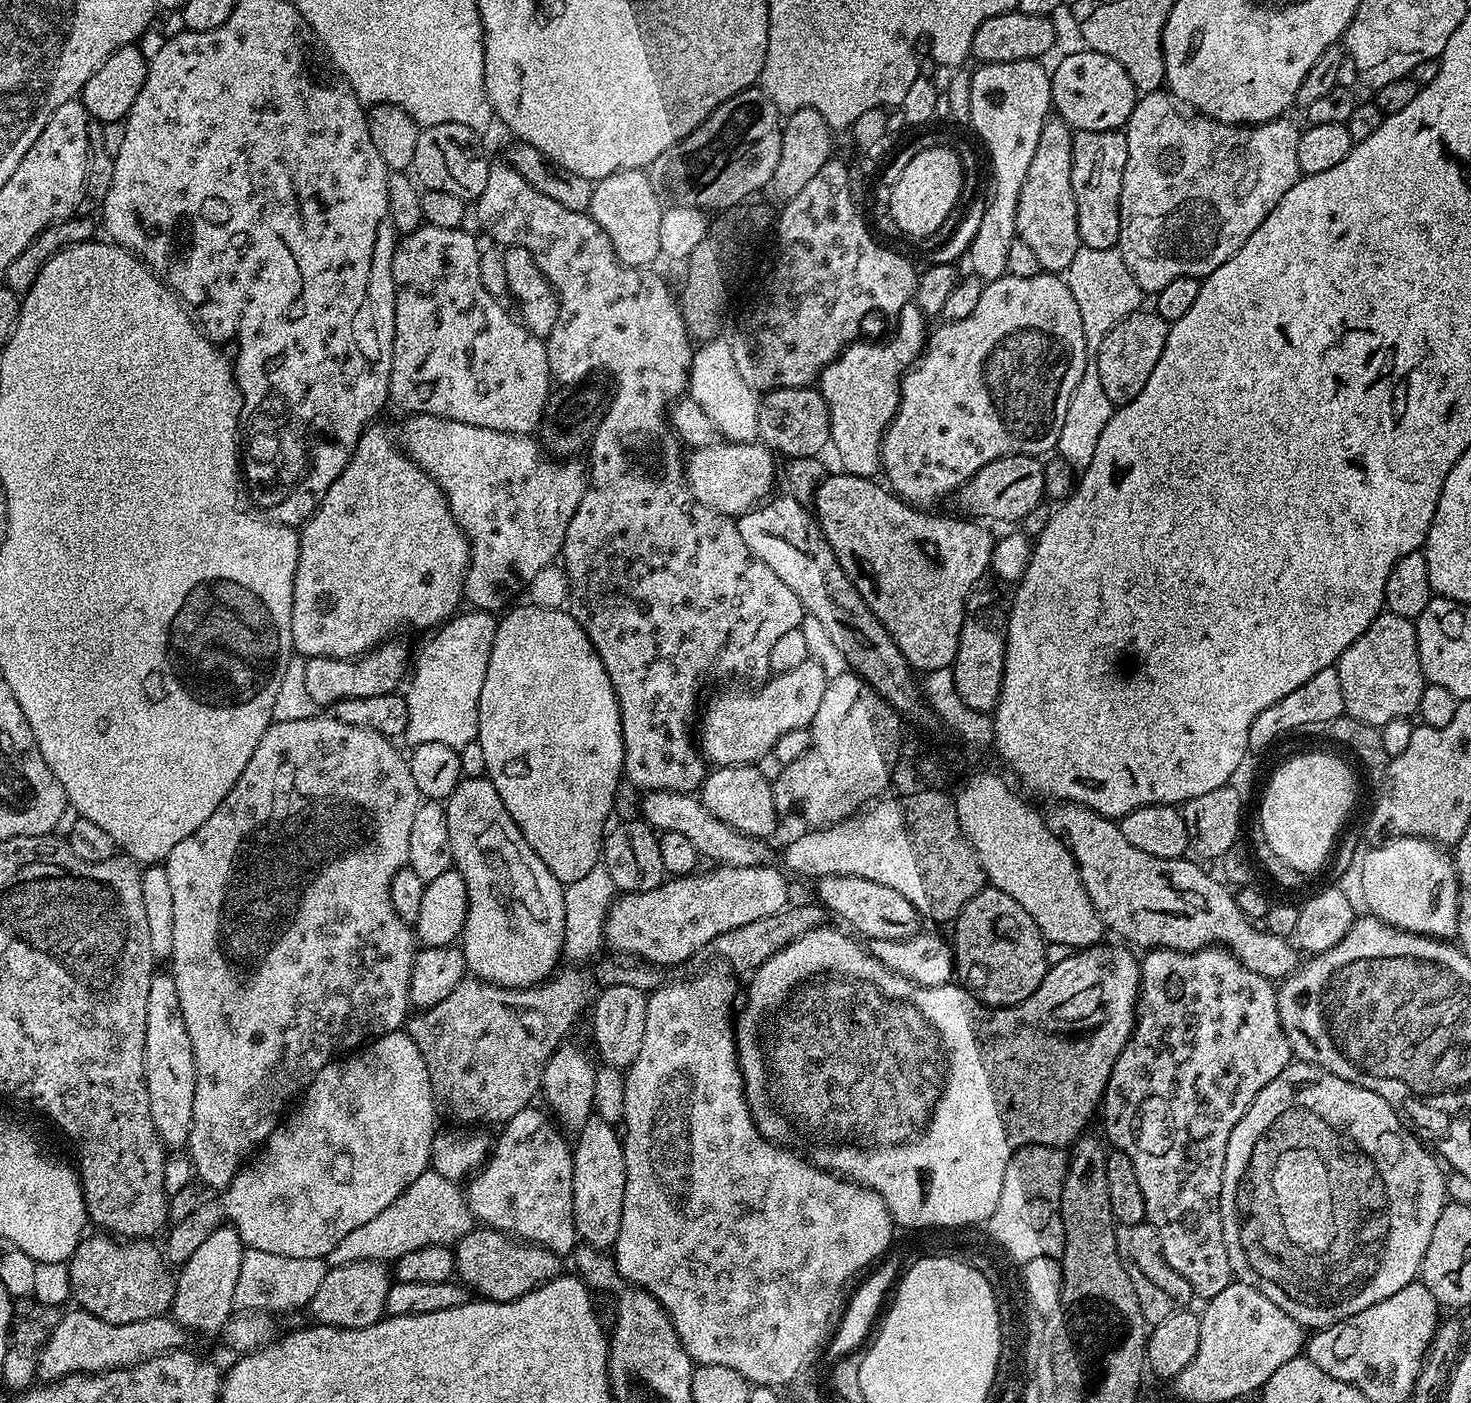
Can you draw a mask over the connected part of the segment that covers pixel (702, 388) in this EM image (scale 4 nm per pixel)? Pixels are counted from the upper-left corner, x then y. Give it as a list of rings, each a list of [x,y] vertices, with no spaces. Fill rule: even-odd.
[[[717,338],[701,343],[693,351],[687,391],[690,399],[706,410],[710,422],[714,422],[717,433],[725,441],[752,442],[757,439],[756,415],[761,397],[750,386],[746,386],[746,382],[742,382],[742,374],[738,374],[738,366],[734,366],[732,345],[727,339]]]

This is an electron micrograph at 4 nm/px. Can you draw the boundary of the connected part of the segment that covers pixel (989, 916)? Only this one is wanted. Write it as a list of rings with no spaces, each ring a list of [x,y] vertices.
[[[991,886],[981,888],[977,896],[966,902],[954,927],[955,975],[981,1004],[990,1008],[1015,1008],[1038,990],[1050,967],[1049,949],[1034,918],[1010,894],[1002,894],[1002,890]]]

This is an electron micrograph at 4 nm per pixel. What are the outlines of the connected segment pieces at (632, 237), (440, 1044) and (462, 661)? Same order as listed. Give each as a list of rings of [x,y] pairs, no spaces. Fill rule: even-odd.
[[[627,168],[593,183],[587,213],[594,218],[594,222],[598,222],[598,226],[602,226],[620,261],[630,268],[642,268],[655,265],[652,263],[661,259],[658,246],[661,211],[662,197],[652,185],[647,171]]]
[[[580,966],[568,967],[572,968],[562,969],[557,976],[552,976],[549,980],[541,979],[533,984],[531,988],[503,988],[497,984],[488,984],[485,980],[465,978],[461,980],[458,986],[454,986],[454,990],[450,990],[450,994],[446,994],[446,998],[442,998],[442,1002],[438,1002],[438,1006],[425,1008],[419,1014],[409,1015],[406,1021],[406,1031],[414,1042],[414,1046],[418,1046],[418,1054],[422,1054],[422,1062],[426,1062],[426,1070],[430,1074],[432,1097],[436,1103],[437,1113],[441,1117],[449,1116],[450,1119],[456,1120],[452,1122],[459,1122],[464,1126],[484,1126],[482,1124],[502,1126],[507,1120],[514,1118],[514,1114],[518,1114],[523,1108],[529,1107],[535,1101],[532,1100],[535,1096],[537,1099],[538,1093],[541,1091],[540,1083],[542,1082],[542,1074],[546,1070],[546,1062],[556,1053],[557,1048],[565,1043],[567,1036],[564,1035],[571,1030],[572,1023],[579,1018],[583,1010],[585,1013],[586,1005],[594,996],[591,974],[583,972],[580,969],[583,967]]]
[[[467,611],[439,625],[434,632],[436,637],[421,650],[417,660],[415,657],[406,684],[408,725],[403,739],[409,740],[409,745],[442,742],[458,750],[476,739],[478,702],[482,698],[482,682],[486,682],[486,666],[498,620],[491,612]]]

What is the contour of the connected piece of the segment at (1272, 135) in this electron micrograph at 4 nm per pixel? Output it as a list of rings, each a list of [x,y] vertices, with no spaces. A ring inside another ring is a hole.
[[[1167,91],[1146,92],[1137,99],[1134,110],[1130,114],[1126,125],[1128,138],[1128,153],[1126,154],[1126,170],[1122,174],[1122,194],[1120,195],[1120,243],[1118,245],[1122,258],[1126,262],[1126,270],[1134,274],[1134,282],[1138,282],[1141,293],[1155,294],[1166,286],[1166,282],[1174,282],[1174,278],[1183,276],[1195,276],[1203,278],[1209,276],[1222,262],[1226,262],[1238,249],[1262,226],[1266,214],[1282,202],[1282,194],[1290,190],[1302,175],[1298,166],[1298,138],[1301,134],[1299,127],[1288,121],[1288,118],[1267,120],[1265,124],[1223,124],[1217,120],[1211,120],[1209,116],[1189,114],[1178,107],[1177,101]]]

